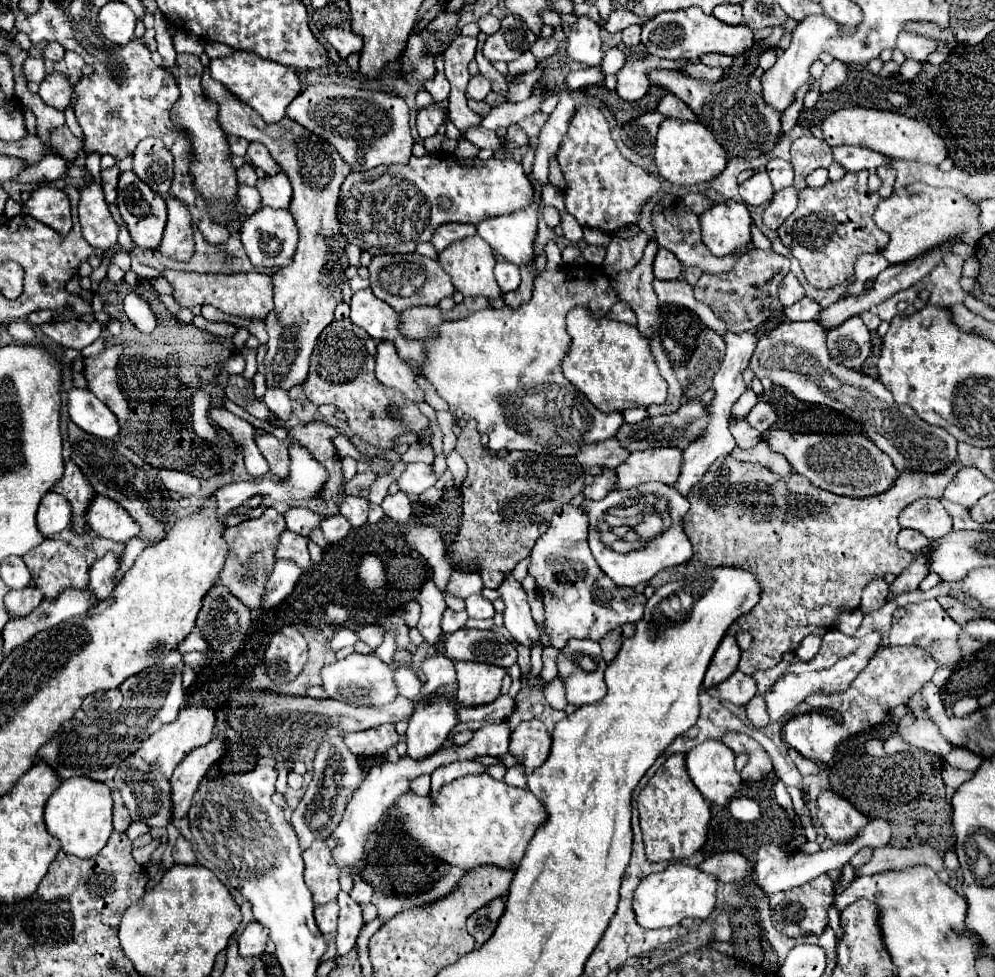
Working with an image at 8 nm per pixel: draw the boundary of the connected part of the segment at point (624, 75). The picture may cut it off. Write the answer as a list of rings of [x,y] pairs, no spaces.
[[[647,56],[643,60],[631,60],[627,62],[619,74],[617,74],[617,96],[621,100],[627,100],[627,102],[635,102],[635,100],[641,100],[645,96],[645,92],[649,90],[649,78],[647,78],[647,72],[653,70],[653,68],[677,68],[677,66],[687,66],[689,62],[687,60],[663,60],[663,58],[657,58],[657,56]]]

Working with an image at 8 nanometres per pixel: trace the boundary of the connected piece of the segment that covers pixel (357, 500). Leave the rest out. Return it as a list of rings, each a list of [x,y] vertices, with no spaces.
[[[345,496],[339,512],[345,518],[349,518],[349,522],[353,526],[363,526],[367,522],[367,506],[369,506],[369,502],[361,496]]]

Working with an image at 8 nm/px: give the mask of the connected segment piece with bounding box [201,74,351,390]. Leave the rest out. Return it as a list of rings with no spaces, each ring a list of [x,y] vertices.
[[[209,74],[203,76],[201,86],[205,86],[205,98],[213,100],[213,104],[219,106],[221,130],[231,136],[241,136],[249,142],[265,144],[293,186],[289,212],[293,214],[299,228],[299,244],[293,262],[281,268],[281,272],[275,272],[271,278],[275,308],[265,318],[269,332],[269,350],[263,360],[267,386],[281,386],[289,390],[291,386],[305,382],[309,372],[309,358],[313,354],[317,338],[321,330],[333,322],[335,306],[343,300],[341,292],[345,268],[349,268],[345,248],[349,240],[341,236],[337,202],[341,184],[349,176],[351,168],[341,160],[331,144],[317,138],[297,122],[283,118],[277,124],[265,124],[253,108],[229,94],[229,90]]]

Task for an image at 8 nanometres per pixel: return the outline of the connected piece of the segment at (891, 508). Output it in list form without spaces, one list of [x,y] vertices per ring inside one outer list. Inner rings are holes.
[[[723,456],[705,472],[703,480],[687,496],[691,508],[683,518],[683,530],[693,544],[693,558],[683,566],[659,572],[651,582],[647,582],[647,586],[661,588],[667,582],[683,580],[685,576],[717,566],[745,568],[753,572],[753,576],[761,584],[761,600],[751,612],[745,614],[745,625],[735,622],[729,632],[735,635],[739,631],[747,630],[753,636],[750,648],[742,652],[738,670],[747,674],[754,674],[758,670],[765,671],[779,664],[785,652],[797,650],[805,636],[825,636],[829,630],[833,630],[841,612],[857,610],[861,592],[871,580],[885,578],[889,572],[899,576],[905,568],[909,568],[909,564],[913,562],[913,554],[905,550],[901,552],[895,542],[899,534],[897,516],[917,498],[927,496],[941,500],[949,480],[953,480],[959,468],[961,462],[953,462],[949,468],[937,474],[905,470],[897,476],[889,490],[877,496],[847,498],[821,490],[799,474],[777,476],[761,464],[737,462],[731,456]]]

